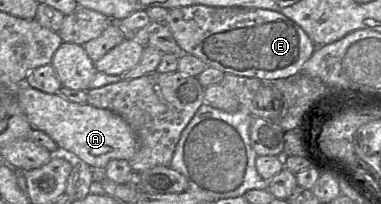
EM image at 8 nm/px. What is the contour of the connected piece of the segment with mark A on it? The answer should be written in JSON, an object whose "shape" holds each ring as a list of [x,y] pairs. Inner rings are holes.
{"shape":[[[25,82],[20,86],[19,102],[32,129],[45,132],[59,148],[72,152],[93,170],[104,172],[110,160],[129,161],[135,155],[137,142],[132,129],[121,116],[108,109],[75,103],[59,93],[48,94]]]}

